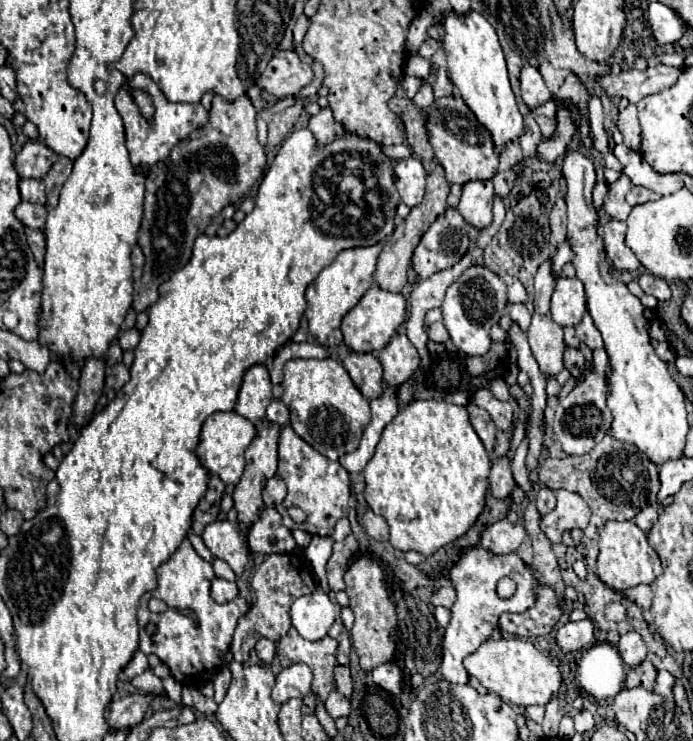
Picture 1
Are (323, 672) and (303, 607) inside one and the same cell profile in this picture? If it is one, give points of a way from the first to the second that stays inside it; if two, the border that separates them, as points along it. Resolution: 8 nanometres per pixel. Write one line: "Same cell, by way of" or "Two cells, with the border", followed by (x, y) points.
Two cells, with the border (292, 626), (308, 641), (318, 641), (318, 639), (323, 639), (328, 634)

